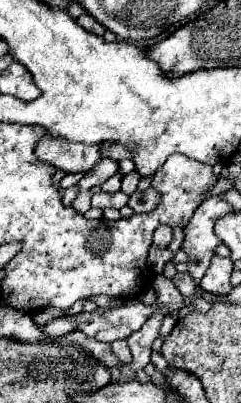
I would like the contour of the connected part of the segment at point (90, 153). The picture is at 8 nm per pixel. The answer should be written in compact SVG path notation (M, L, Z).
M47 135L45 139L39 139L35 155L41 161L51 163L55 169L61 169L65 173L87 173L87 169L95 167L103 159L103 147L107 145L71 143L69 139Z

